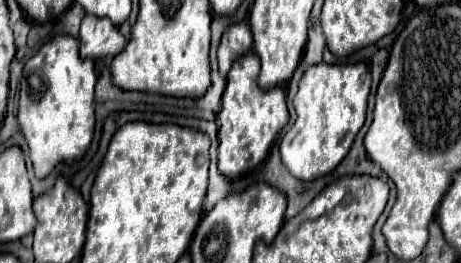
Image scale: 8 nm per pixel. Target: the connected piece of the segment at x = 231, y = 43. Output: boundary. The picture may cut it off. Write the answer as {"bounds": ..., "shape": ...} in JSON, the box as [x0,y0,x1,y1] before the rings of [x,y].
{"bounds":[218,22,252,76],"shape":[[[238,22],[232,24],[224,30],[220,46],[218,46],[218,66],[220,66],[220,74],[226,76],[232,62],[236,58],[240,58],[242,54],[246,54],[252,48],[252,32],[248,28],[246,22]]]}

